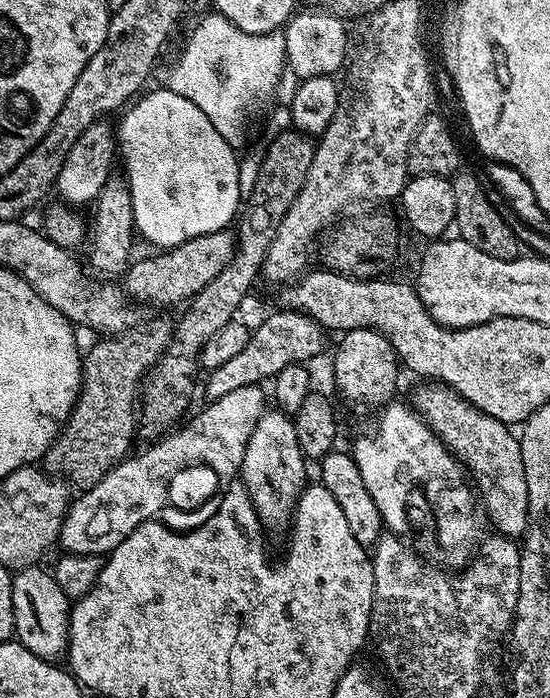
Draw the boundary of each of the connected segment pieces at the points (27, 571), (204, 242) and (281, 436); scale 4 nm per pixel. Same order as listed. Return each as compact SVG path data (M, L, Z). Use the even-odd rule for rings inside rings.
M44 566L19 569L12 578L14 594L14 633L30 654L38 654L38 658L59 661L68 651L68 614L70 601L62 594L62 586L53 578L51 571Z
M231 231L202 234L198 238L190 238L190 242L182 242L176 248L157 251L156 256L148 256L145 260L133 259L128 271L122 277L122 287L133 301L141 300L144 304L180 304L191 301L192 297L206 286L236 256L236 237Z
M265 410L262 418L258 418L258 426L254 426L254 434L250 434L250 442L246 442L246 454L238 476L250 494L260 523L269 533L280 532L283 528L285 531L291 525L296 504L309 479L307 466L304 451L298 446L295 419L287 412Z

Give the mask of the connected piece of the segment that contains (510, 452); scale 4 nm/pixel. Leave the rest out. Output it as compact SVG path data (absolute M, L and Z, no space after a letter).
M420 382L412 392L410 403L416 413L452 455L464 465L474 485L483 511L497 533L509 538L523 537L528 528L528 495L526 466L522 466L520 441L517 433L498 418L490 418L478 406L466 402L453 388L435 382Z

